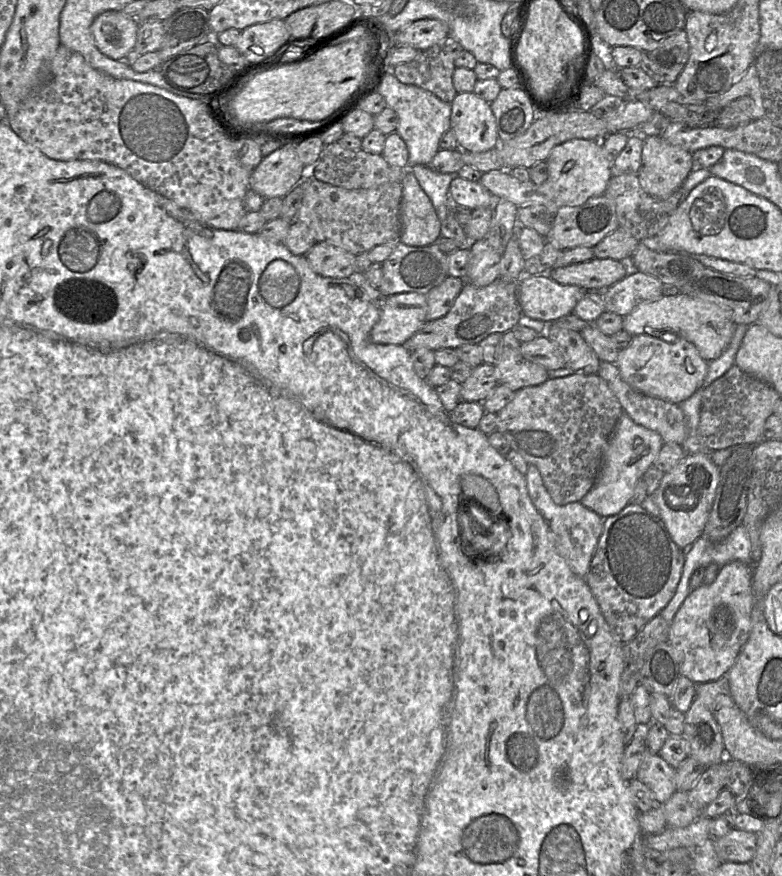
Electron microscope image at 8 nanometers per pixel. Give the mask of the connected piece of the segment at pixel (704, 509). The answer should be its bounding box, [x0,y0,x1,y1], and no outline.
[650,453,720,551]

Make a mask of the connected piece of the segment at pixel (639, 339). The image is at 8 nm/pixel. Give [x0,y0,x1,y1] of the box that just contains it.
[614,332,708,404]

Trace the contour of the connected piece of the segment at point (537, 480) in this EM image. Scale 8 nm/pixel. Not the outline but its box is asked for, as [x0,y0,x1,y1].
[525,465,605,579]

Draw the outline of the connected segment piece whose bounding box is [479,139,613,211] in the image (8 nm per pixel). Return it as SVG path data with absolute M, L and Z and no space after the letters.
M572 139L555 146L546 159L548 178L542 184L521 182L508 170L490 170L482 173L479 182L494 198L506 199L515 205L543 205L550 211L560 207L579 206L592 197L603 195L613 175L612 160L606 154L601 140Z

